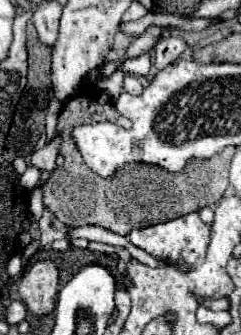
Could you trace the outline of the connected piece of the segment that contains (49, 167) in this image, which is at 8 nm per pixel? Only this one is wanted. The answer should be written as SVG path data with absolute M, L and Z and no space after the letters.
M55 136L55 138L51 140L51 144L43 146L43 148L41 148L41 150L37 150L37 152L33 152L33 156L31 156L31 166L39 168L39 170L53 172L59 142L61 142L61 138L59 138L59 136Z

